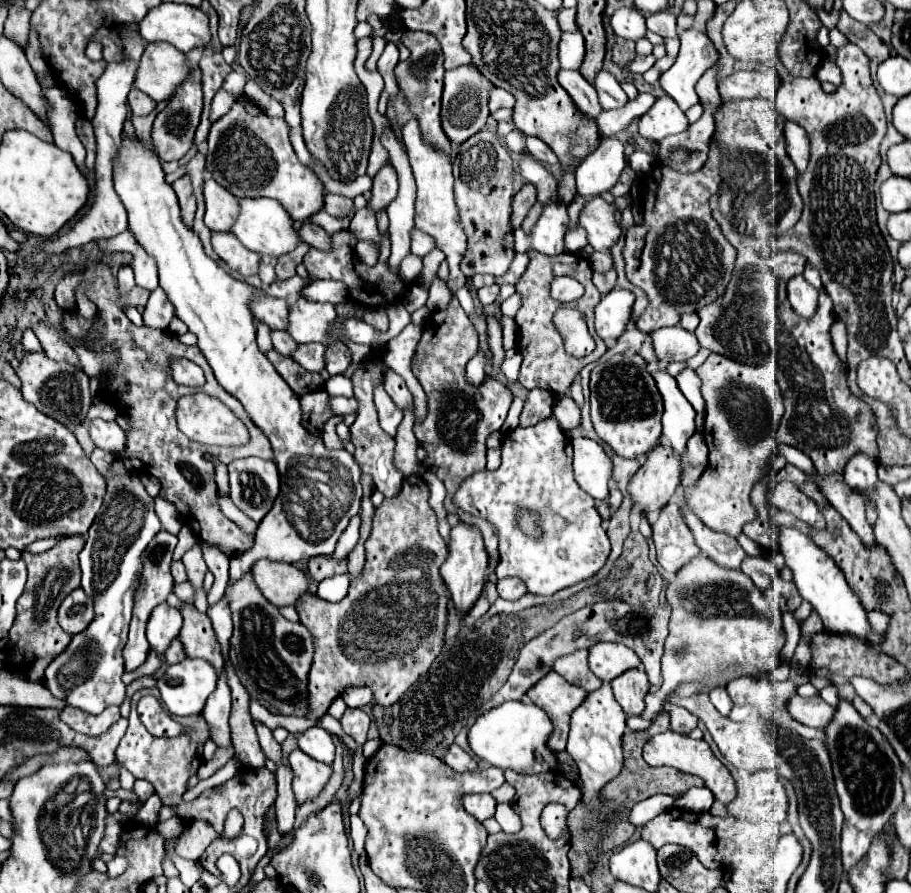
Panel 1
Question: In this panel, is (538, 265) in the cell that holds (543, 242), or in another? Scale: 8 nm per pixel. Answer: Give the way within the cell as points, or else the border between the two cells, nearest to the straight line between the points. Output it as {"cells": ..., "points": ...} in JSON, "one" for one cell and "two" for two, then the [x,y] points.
{"cells":"two","points":[[527,252],[529,249],[534,249],[537,250],[539,253],[548,256],[557,256],[567,253]]}

